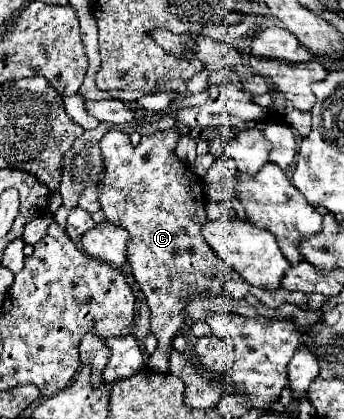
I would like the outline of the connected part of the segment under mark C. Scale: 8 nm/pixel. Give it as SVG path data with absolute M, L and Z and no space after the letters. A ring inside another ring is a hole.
M174 129L156 131L152 135L142 135L136 147L130 145L130 137L120 131L108 131L102 141L102 159L104 159L104 175L98 185L98 201L108 221L124 227L130 233L126 259L132 269L132 277L138 289L144 293L148 309L150 309L150 325L152 333L158 339L158 349L150 355L148 367L166 373L168 371L168 355L174 337L184 327L184 307L188 305L192 295L218 295L222 293L226 265L216 257L216 253L206 245L202 237L202 225L206 223L206 195L202 191L202 179L176 157L174 147L180 135Z

